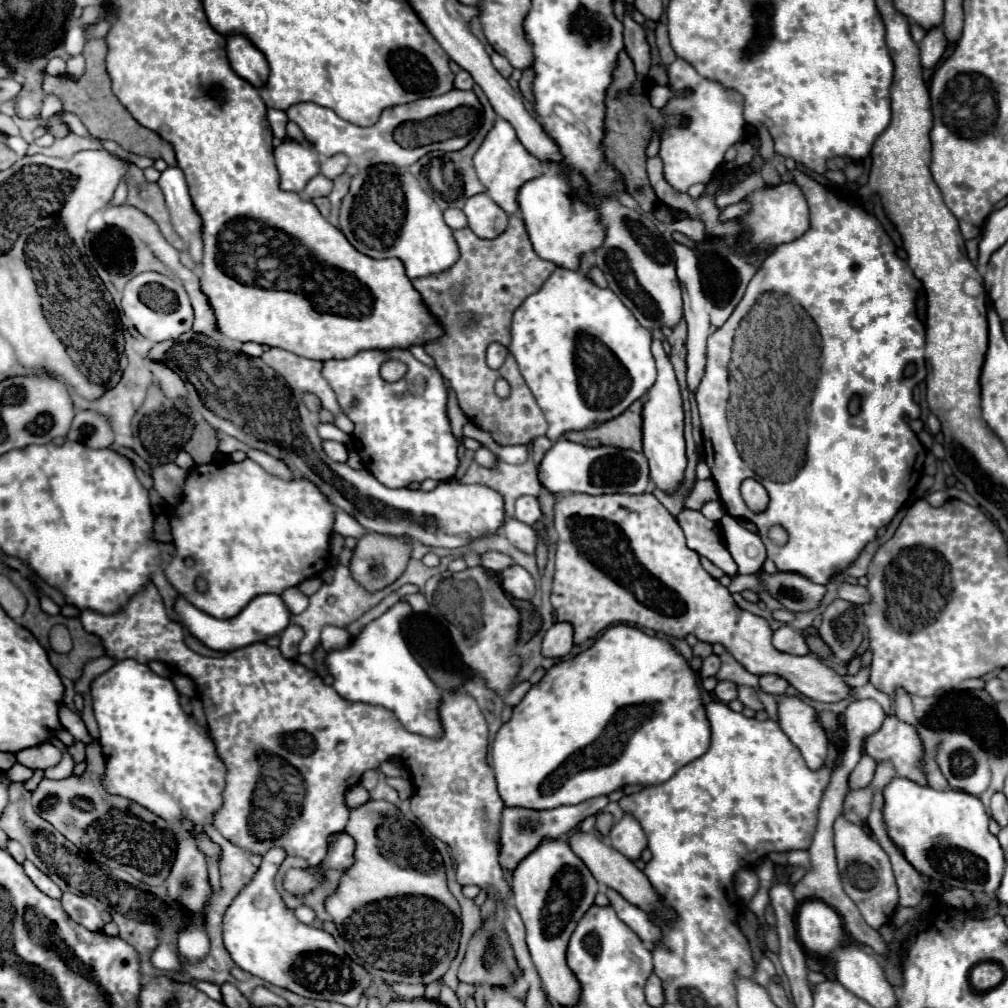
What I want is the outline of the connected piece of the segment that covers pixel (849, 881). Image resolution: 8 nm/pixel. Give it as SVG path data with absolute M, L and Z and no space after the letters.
M844 816L834 822L834 846L840 880L846 894L852 898L852 902L858 906L864 920L872 928L882 928L892 918L898 906L898 886L892 874L888 854L864 828L850 824L848 820L844 820Z

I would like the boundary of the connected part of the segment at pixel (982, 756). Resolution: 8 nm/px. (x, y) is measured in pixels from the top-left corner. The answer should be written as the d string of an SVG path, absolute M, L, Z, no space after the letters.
M944 732L940 744L936 746L936 762L938 762L938 768L940 768L942 776L948 780L948 786L954 788L954 790L962 790L962 792L980 796L990 786L992 770L990 770L990 764L988 764L986 750L970 734Z

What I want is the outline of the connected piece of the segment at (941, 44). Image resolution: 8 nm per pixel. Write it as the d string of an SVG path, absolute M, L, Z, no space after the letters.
M934 26L928 30L928 34L924 36L924 40L918 44L920 46L920 58L922 58L922 66L926 68L934 68L944 50L946 50L946 36L944 36L944 30L942 26Z

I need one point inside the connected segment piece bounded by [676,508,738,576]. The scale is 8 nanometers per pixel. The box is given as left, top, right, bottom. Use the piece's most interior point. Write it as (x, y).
(704, 536)

